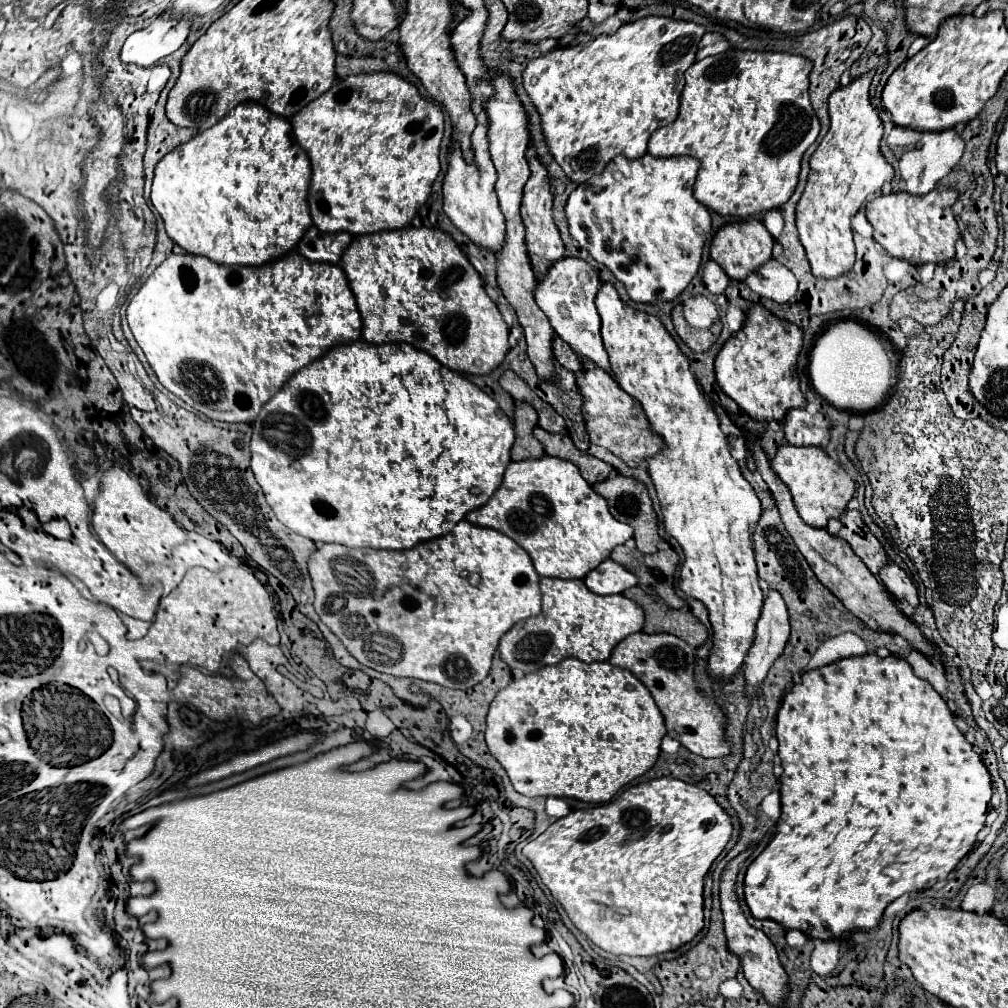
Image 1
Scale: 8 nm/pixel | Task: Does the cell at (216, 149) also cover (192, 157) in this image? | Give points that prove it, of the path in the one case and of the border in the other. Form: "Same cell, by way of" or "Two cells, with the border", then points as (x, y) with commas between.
Same cell, by way of (203, 155)

